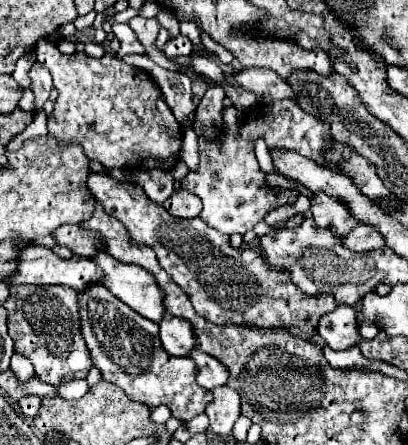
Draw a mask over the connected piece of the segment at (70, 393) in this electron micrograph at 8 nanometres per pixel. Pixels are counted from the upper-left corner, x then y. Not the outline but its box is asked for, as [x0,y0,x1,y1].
[55,380,89,400]

